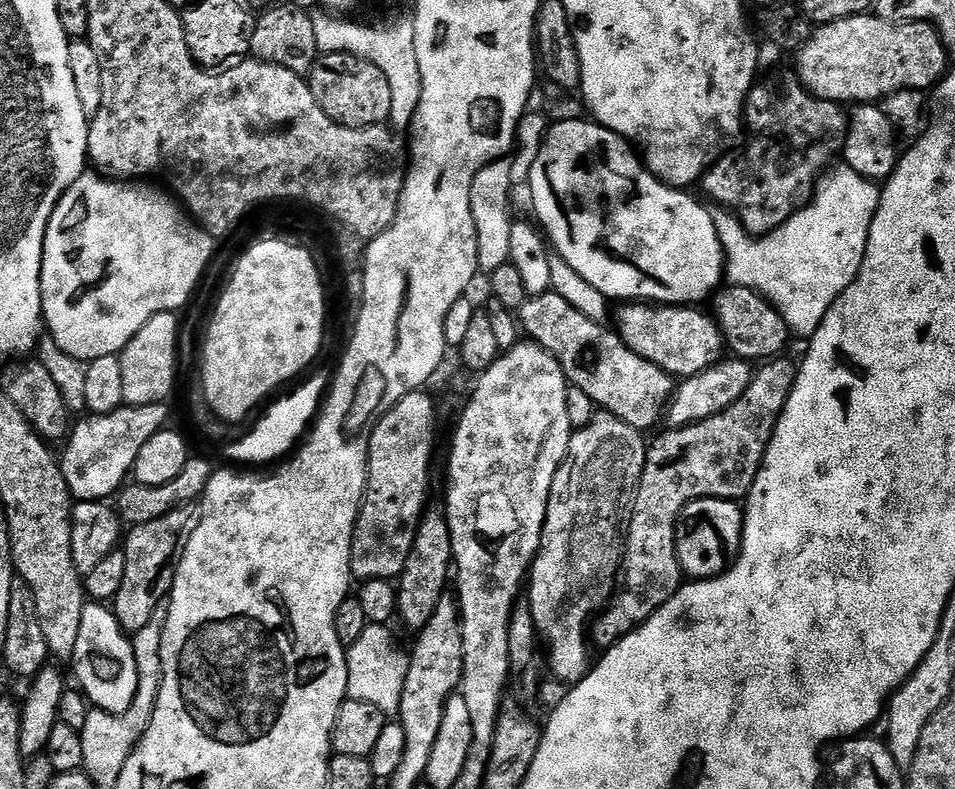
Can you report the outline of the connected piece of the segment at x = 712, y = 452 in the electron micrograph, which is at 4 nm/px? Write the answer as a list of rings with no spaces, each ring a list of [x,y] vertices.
[[[773,358],[761,363],[755,369],[754,378],[746,394],[742,394],[742,398],[738,398],[734,406],[697,424],[664,430],[653,444],[651,441],[648,448],[648,461],[644,463],[640,487],[636,489],[636,498],[630,509],[630,519],[626,524],[624,561],[620,563],[618,591],[613,595],[608,607],[595,617],[590,628],[590,640],[595,647],[596,644],[600,650],[614,647],[618,641],[647,622],[681,588],[682,573],[676,553],[676,522],[680,519],[682,509],[691,500],[705,500],[707,496],[712,496],[715,500],[730,500],[736,494],[732,492],[747,494],[751,490],[754,478],[764,461],[768,443],[772,440],[772,432],[776,429],[776,423],[780,420],[782,410],[796,381],[797,365],[784,359]]]

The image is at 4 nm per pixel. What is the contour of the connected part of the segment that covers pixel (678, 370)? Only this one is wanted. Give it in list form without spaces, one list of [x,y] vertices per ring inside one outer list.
[[[628,302],[616,316],[615,327],[624,345],[634,354],[654,362],[673,378],[687,378],[719,364],[726,352],[720,325],[707,311],[696,306],[653,306],[648,302]]]

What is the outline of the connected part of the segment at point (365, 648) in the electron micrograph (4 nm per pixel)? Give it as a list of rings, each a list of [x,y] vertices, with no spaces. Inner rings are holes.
[[[369,624],[366,630],[362,630],[362,638],[358,642],[347,645],[348,654],[348,699],[358,702],[370,702],[370,706],[378,706],[385,714],[399,713],[402,706],[402,688],[406,686],[406,674],[408,673],[409,653],[400,649],[398,641],[392,637],[391,627],[382,624]]]

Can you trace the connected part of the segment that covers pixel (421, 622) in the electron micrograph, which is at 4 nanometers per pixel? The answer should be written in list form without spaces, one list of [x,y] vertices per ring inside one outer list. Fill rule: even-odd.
[[[429,507],[420,517],[420,525],[414,538],[414,546],[410,546],[410,558],[406,558],[406,566],[398,577],[398,613],[399,619],[413,630],[424,628],[434,618],[434,610],[438,610],[438,602],[446,595],[450,584],[450,573],[453,571],[452,543],[450,542],[450,526],[445,509]]]

